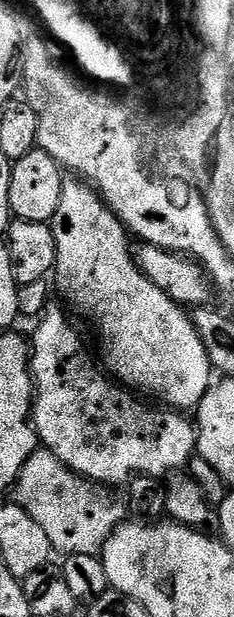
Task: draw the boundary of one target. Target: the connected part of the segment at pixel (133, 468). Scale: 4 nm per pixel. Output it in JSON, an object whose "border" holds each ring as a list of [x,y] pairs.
{"border":[[[51,304],[46,307],[41,318],[37,319],[35,326],[38,327],[34,330],[34,339],[31,337],[28,342],[30,375],[34,378],[32,421],[39,443],[53,452],[72,472],[103,488],[118,488],[114,486],[121,482],[129,483],[135,475],[162,480],[185,471],[190,457],[195,457],[198,445],[195,423],[191,419],[189,422],[185,413],[147,404],[141,397],[135,396],[129,389],[107,377],[99,363],[90,359],[81,336],[66,319],[67,311],[59,306]]]}

